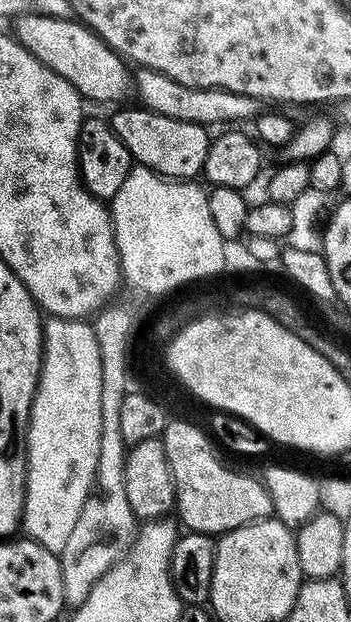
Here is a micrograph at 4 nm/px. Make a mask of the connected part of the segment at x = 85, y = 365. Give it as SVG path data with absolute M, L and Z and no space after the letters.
M50 317L44 325L42 338L42 372L38 375L38 389L30 408L30 419L24 430L26 454L26 502L22 508L25 536L40 543L48 551L61 555L80 507L84 507L88 483L93 482L96 463L100 459L100 391L102 390L102 364L100 347L96 343L93 324L73 317Z

